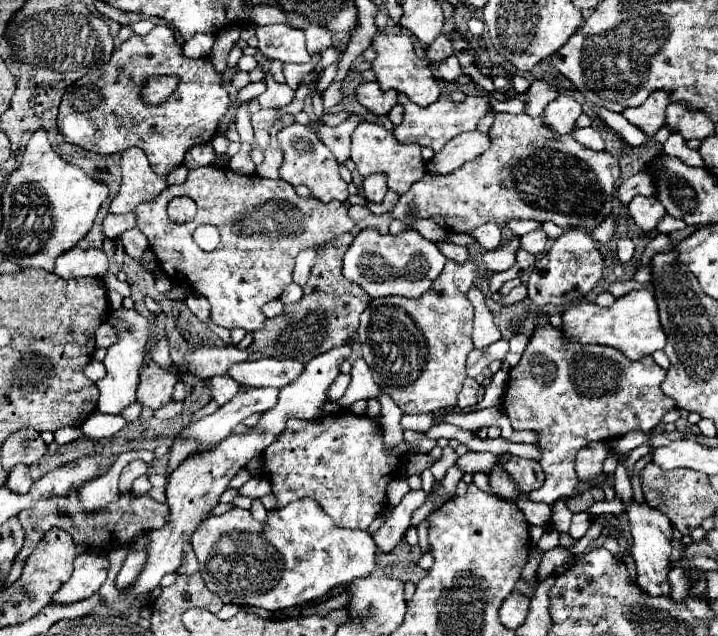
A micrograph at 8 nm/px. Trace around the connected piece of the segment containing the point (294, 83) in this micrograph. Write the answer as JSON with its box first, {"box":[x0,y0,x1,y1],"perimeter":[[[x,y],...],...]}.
{"box":[283,56,319,90],"perimeter":[[[313,56],[313,60],[307,62],[307,64],[285,64],[285,66],[283,66],[283,73],[286,83],[289,84],[293,90],[297,90],[299,82],[301,82],[307,74],[313,72],[313,68],[315,68],[317,62],[319,62],[319,58]]]}

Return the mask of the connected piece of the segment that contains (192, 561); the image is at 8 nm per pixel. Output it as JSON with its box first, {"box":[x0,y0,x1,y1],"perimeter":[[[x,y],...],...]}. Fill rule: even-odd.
{"box":[179,548,199,574],"perimeter":[[[185,548],[185,564],[179,568],[181,574],[193,574],[193,572],[199,572],[199,562],[197,562],[197,556],[193,552],[193,548]]]}

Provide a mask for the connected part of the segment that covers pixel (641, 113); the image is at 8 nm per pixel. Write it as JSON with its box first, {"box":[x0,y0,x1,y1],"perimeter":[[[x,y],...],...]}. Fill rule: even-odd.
{"box":[627,90,671,134],"perimeter":[[[657,90],[641,106],[629,108],[627,110],[627,118],[637,128],[641,128],[645,134],[655,134],[665,124],[665,110],[667,110],[669,102],[671,102],[669,92]]]}

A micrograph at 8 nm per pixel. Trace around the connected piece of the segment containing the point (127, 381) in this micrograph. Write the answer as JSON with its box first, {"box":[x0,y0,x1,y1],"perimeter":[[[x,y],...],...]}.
{"box":[97,308,151,414],"perimeter":[[[117,308],[111,310],[111,318],[121,322],[123,328],[115,328],[119,342],[115,342],[113,346],[107,348],[107,356],[103,360],[105,368],[107,368],[107,376],[103,380],[97,382],[97,388],[101,392],[99,396],[99,412],[107,412],[107,414],[119,414],[123,408],[127,408],[129,404],[135,402],[135,390],[139,384],[139,376],[141,376],[141,368],[143,368],[143,360],[145,360],[145,346],[147,346],[147,336],[149,336],[149,326],[151,322],[139,314],[133,308]]]}

